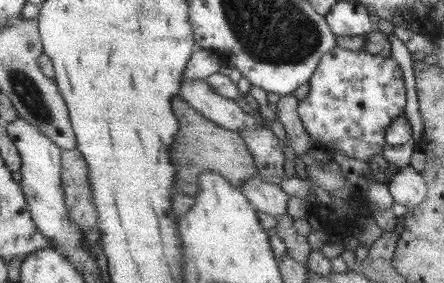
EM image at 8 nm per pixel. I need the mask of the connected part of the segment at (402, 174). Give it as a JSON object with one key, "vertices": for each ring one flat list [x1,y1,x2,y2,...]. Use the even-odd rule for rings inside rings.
{"vertices":[[411,165,400,167,393,176,388,188,394,201,412,210,426,198,428,185,421,172]]}

